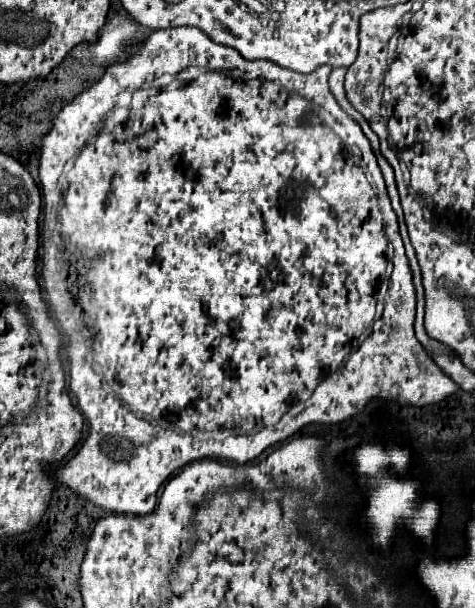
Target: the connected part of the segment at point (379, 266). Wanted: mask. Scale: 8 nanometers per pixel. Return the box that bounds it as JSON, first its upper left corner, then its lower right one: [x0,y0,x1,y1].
[39,27,459,515]

